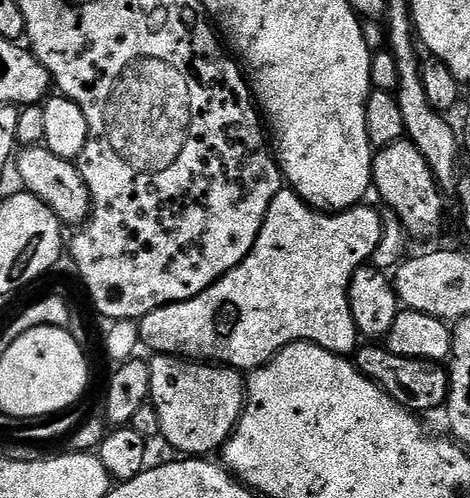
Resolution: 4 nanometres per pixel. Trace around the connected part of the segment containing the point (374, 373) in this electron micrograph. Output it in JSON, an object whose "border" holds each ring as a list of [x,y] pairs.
{"border":[[[386,346],[368,347],[372,348],[361,347],[355,353],[356,369],[363,376],[375,382],[383,392],[390,394],[390,398],[394,398],[394,402],[398,402],[413,414],[432,412],[435,408],[440,410],[445,407],[448,396],[448,369],[443,363],[399,356],[391,352]]]}

